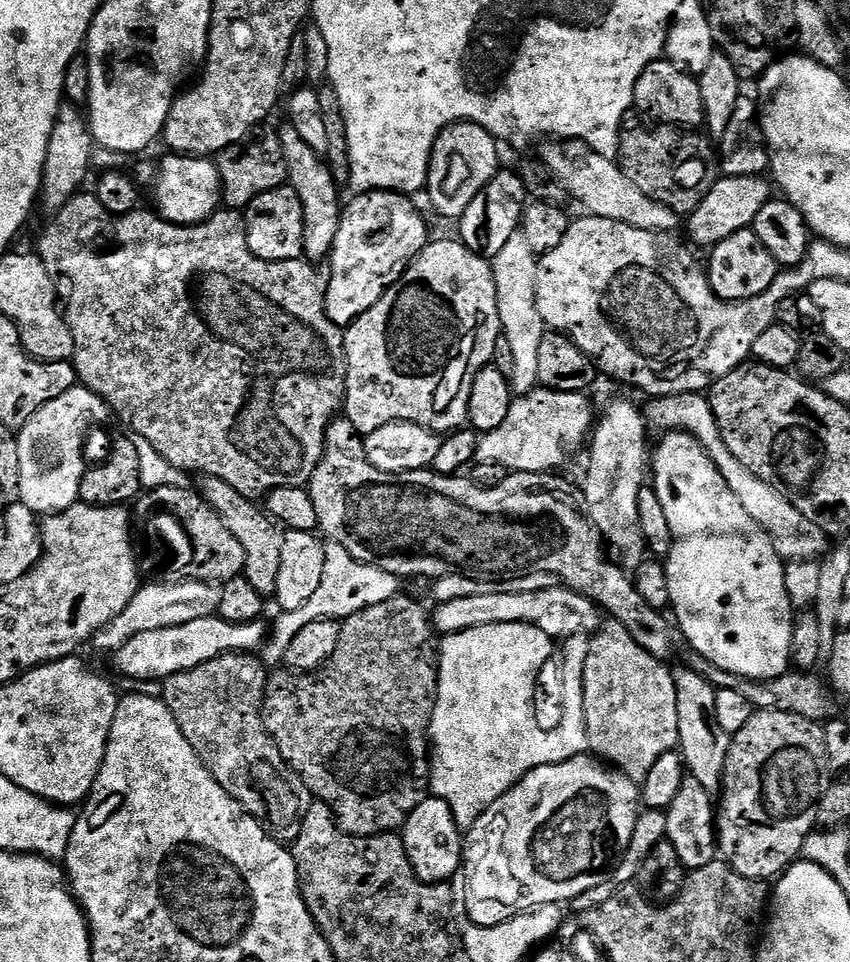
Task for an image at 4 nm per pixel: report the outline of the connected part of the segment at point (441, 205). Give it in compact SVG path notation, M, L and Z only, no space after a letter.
M454 123L448 128L442 129L436 136L433 144L433 152L430 154L428 183L426 195L432 199L432 204L444 216L458 218L474 202L474 198L490 182L490 178L496 175L498 165L496 165L496 146L498 140L488 133L483 126L471 123Z

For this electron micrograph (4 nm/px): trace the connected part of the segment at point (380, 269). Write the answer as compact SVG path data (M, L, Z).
M362 192L351 197L353 200L347 201L346 207L340 214L340 225L338 226L338 234L334 238L334 246L332 247L332 255L326 261L328 267L328 280L326 276L326 287L324 288L324 309L330 318L330 322L341 326L347 326L352 321L357 320L362 314L366 314L366 310L370 310L370 306L374 306L374 302L378 302L378 298L382 298L382 294L387 288L394 283L395 280L408 268L412 263L412 259L417 256L426 245L430 243L430 235L428 236L428 224L424 221L422 213L416 209L416 204L411 195L403 192Z

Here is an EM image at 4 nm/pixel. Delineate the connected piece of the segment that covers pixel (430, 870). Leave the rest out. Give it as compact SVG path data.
M426 798L422 801L404 823L402 835L406 858L419 880L425 880L428 884L442 884L451 881L456 871L461 871L464 858L462 830L444 800Z

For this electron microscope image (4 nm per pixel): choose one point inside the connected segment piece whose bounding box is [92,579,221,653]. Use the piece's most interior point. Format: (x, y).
(156, 606)

